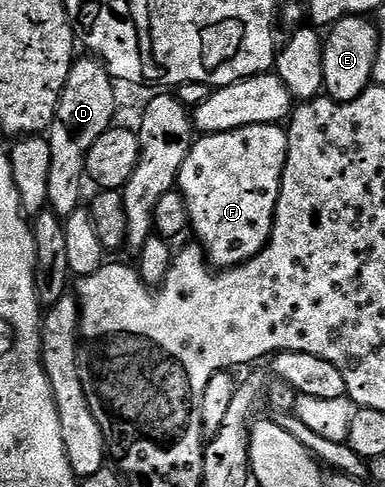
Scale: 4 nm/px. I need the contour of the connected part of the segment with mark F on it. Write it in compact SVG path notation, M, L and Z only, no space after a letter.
M275 123L247 125L227 133L202 134L187 153L177 177L176 190L185 199L189 214L189 227L194 231L196 242L205 251L205 258L214 268L228 269L254 259L273 232L273 218L277 198L281 195L281 174L285 168L289 136L284 126Z

